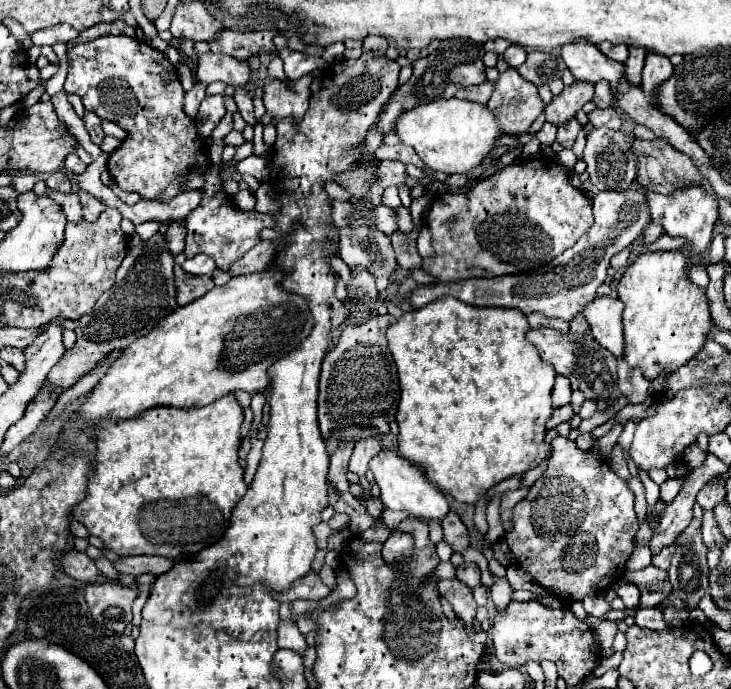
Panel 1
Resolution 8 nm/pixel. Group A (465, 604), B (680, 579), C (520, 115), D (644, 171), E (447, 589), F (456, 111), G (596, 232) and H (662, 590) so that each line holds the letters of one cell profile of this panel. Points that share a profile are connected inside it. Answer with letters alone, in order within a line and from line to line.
A E
B
C
D
F
G
H

